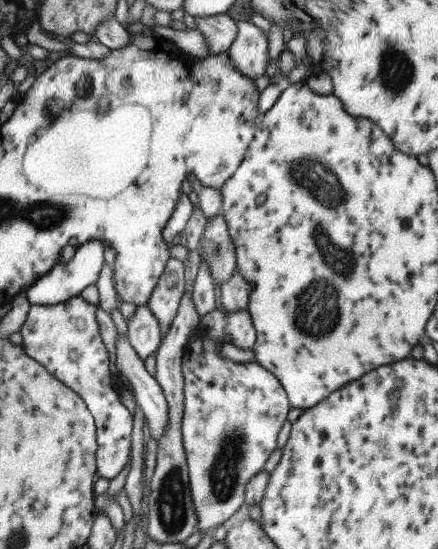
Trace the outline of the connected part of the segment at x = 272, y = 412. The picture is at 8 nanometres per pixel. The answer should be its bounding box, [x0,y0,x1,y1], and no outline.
[180,335,290,533]

